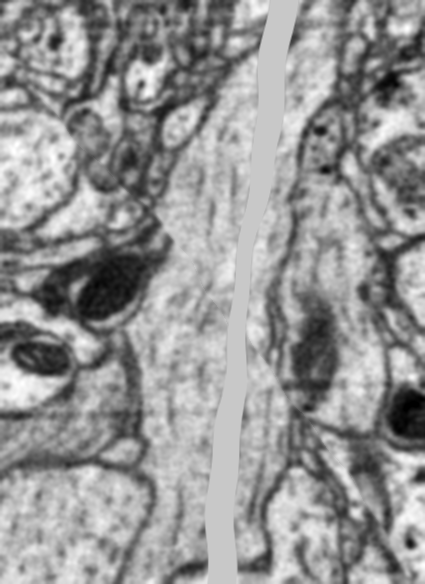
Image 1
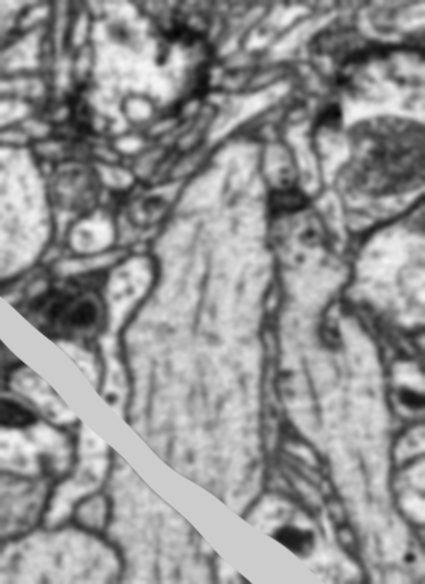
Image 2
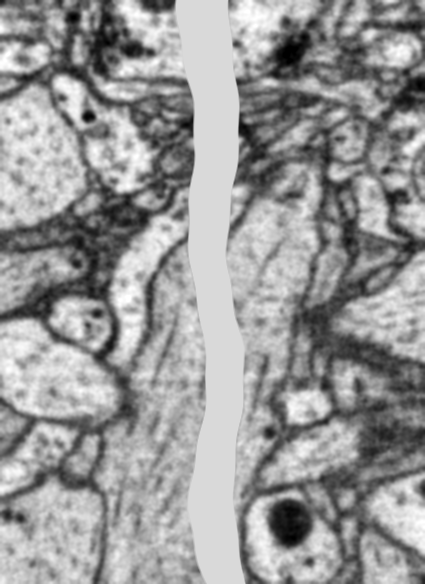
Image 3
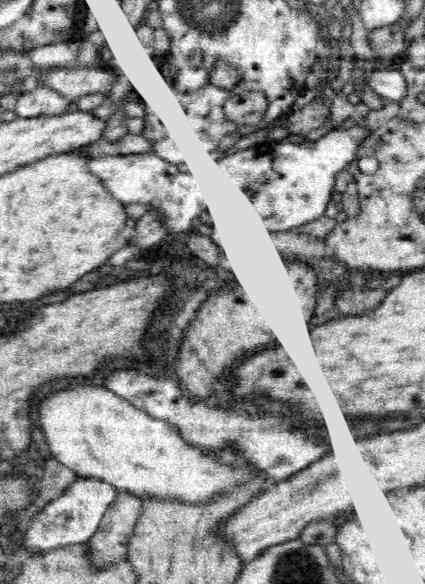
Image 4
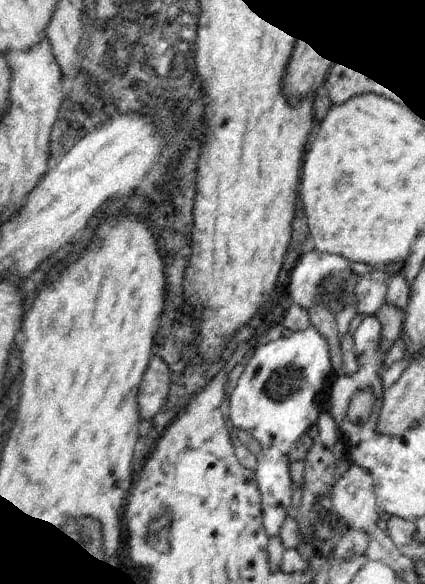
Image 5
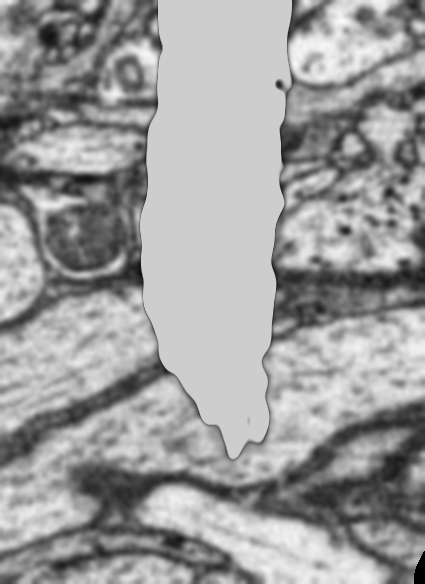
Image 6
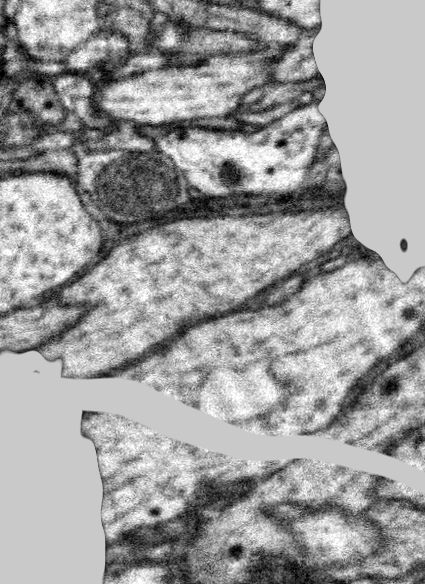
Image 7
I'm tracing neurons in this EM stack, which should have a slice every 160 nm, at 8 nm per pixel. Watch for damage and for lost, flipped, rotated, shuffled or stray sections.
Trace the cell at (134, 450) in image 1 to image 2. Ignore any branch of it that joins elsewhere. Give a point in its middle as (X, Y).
(93, 515)

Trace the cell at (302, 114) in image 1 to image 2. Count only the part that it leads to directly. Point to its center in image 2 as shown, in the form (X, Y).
(193, 467)

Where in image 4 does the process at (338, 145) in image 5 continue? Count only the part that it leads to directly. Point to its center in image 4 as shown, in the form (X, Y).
(33, 231)

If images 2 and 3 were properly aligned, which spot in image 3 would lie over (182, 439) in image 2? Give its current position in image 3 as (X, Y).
(182, 391)

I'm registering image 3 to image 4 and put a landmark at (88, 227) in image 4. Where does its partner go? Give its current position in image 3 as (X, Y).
(65, 179)

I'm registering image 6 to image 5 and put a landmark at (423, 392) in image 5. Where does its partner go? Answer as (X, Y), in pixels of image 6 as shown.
(124, 107)

